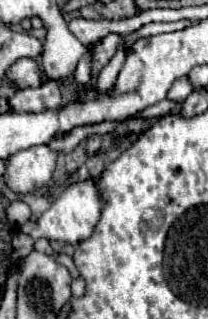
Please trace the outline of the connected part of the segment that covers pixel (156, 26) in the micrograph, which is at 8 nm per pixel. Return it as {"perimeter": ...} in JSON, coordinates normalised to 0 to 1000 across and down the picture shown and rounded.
{"perimeter":[[[846,66],[846,72],[712,72],[683,91],[663,91],[644,110],[606,116],[606,147],[635,141],[663,116],[721,116],[721,110],[760,110],[760,103],[798,103],[798,97],[865,97],[885,85],[904,85],[913,66]]]}

